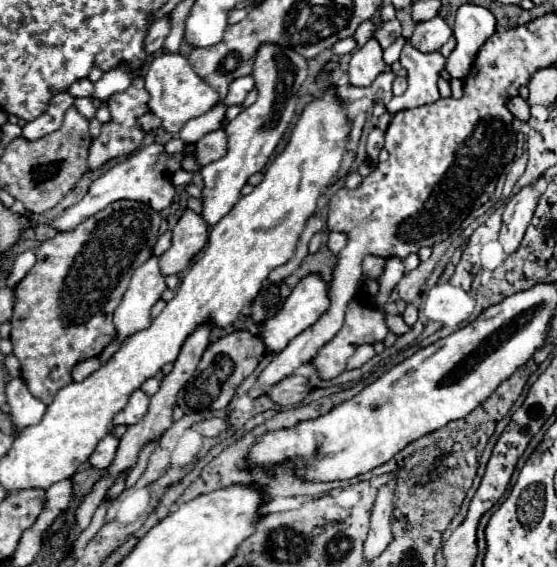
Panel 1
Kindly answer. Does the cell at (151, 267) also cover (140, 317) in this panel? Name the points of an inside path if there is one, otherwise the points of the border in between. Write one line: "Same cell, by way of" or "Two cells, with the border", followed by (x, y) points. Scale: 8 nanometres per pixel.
Same cell, by way of (141, 276), (136, 305)

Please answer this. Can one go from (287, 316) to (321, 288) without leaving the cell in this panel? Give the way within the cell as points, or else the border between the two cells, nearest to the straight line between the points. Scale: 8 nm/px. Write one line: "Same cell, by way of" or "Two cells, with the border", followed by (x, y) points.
Same cell, by way of (316, 288)

